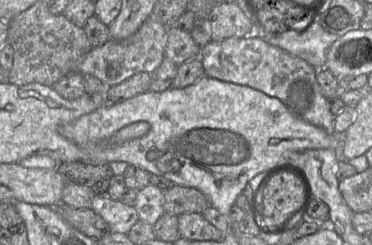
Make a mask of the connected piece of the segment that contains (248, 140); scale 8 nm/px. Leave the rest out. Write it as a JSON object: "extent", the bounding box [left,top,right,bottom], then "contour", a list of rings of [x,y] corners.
{"extent":[61,75,340,217],"contour":[[[206,75],[184,88],[170,87],[162,92],[148,90],[122,102],[106,103],[64,124],[61,127],[61,134],[80,146],[87,143],[101,143],[111,139],[121,128],[139,121],[145,121],[150,126],[144,136],[108,146],[98,152],[98,159],[90,164],[124,161],[151,174],[162,176],[173,185],[195,188],[205,194],[212,206],[226,217],[251,178],[262,172],[268,174],[278,167],[291,163],[285,161],[286,153],[336,148],[340,137],[336,133],[329,134],[323,128],[296,117],[276,97],[246,85],[226,82]]]}

